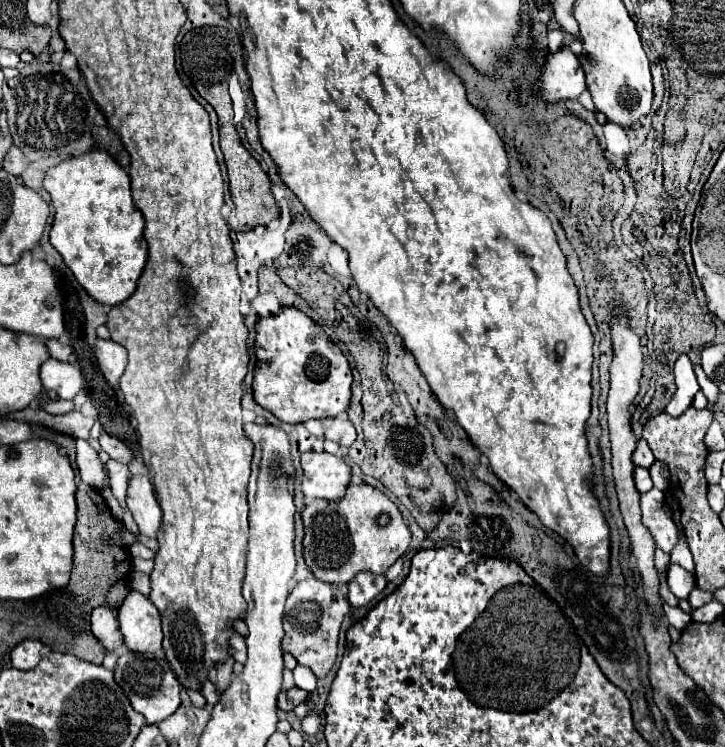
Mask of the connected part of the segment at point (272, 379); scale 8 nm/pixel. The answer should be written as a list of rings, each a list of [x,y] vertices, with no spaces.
[[[295,307],[281,309],[279,315],[259,319],[255,339],[255,401],[285,423],[337,417],[349,407],[351,369],[339,347],[327,333]]]

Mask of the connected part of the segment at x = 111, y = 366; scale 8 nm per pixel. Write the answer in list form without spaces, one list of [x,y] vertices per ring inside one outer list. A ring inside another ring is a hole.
[[[97,339],[97,361],[99,361],[99,369],[103,373],[103,377],[107,379],[107,383],[117,389],[119,379],[127,367],[127,351],[125,347],[121,347],[119,343],[109,341],[101,341]]]

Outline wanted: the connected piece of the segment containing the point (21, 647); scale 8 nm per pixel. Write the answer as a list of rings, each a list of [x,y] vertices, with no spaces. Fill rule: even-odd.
[[[27,639],[27,641],[21,641],[13,651],[11,651],[11,663],[13,663],[13,667],[15,669],[33,669],[37,663],[39,663],[39,659],[41,659],[41,643],[39,641],[31,641],[31,639]]]

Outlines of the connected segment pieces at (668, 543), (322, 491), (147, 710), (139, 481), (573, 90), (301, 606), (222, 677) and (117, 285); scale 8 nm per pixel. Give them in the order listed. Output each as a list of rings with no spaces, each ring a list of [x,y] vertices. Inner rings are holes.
[[[651,489],[641,495],[641,509],[643,509],[643,525],[651,531],[655,545],[665,553],[671,553],[673,545],[677,543],[677,525],[671,519],[671,507],[665,501],[663,491]]]
[[[307,451],[301,455],[301,491],[309,499],[343,499],[349,479],[351,479],[351,467],[331,453],[317,453]]]
[[[127,651],[125,655],[121,655],[117,659],[113,675],[115,675],[115,681],[119,683],[119,687],[125,691],[127,699],[131,701],[131,707],[137,713],[141,713],[149,725],[157,725],[159,721],[167,719],[181,705],[181,699],[179,699],[181,685],[175,679],[167,661],[157,661],[153,655],[147,655],[147,653]]]
[[[147,473],[129,477],[127,507],[133,513],[133,519],[139,525],[139,531],[143,535],[155,537],[157,527],[161,525],[161,509],[157,505],[153,485],[151,485]]]
[[[559,49],[547,55],[547,65],[543,69],[543,93],[547,101],[577,99],[585,87],[585,75],[573,51]]]
[[[315,577],[297,583],[285,601],[285,613],[283,613],[285,637],[281,639],[281,649],[291,653],[299,665],[309,667],[317,679],[325,677],[335,663],[339,627],[347,613],[349,613],[349,603],[341,595],[341,591],[335,589],[333,585],[321,583]]]
[[[229,659],[227,663],[215,667],[215,673],[213,673],[215,679],[213,681],[215,681],[215,685],[217,685],[219,691],[225,691],[225,687],[231,683],[231,675],[233,675],[231,667],[233,667],[233,659]]]
[[[91,149],[81,157],[59,163],[49,169],[43,187],[51,195],[55,207],[55,221],[51,227],[51,245],[61,253],[65,265],[71,269],[79,285],[101,305],[119,305],[133,295],[137,279],[147,261],[147,241],[143,237],[143,215],[131,199],[129,175],[105,155],[101,149]]]

